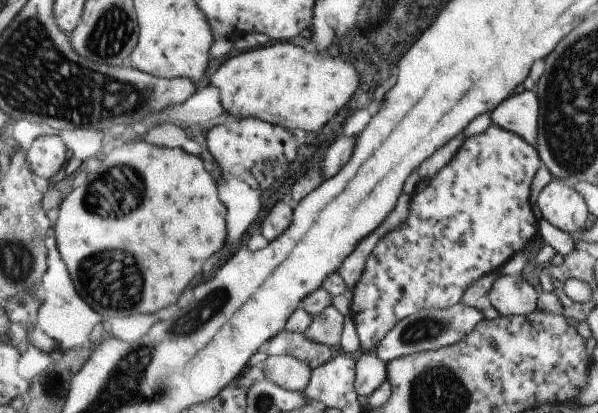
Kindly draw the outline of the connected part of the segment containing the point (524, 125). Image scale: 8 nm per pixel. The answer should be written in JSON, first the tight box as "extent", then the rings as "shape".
{"extent":[489,89,537,146],"shape":[[[534,89],[511,94],[489,113],[490,124],[520,136],[534,146],[537,104]]]}

